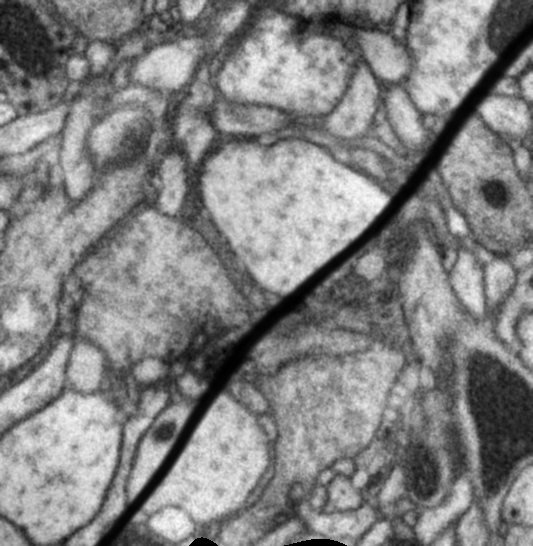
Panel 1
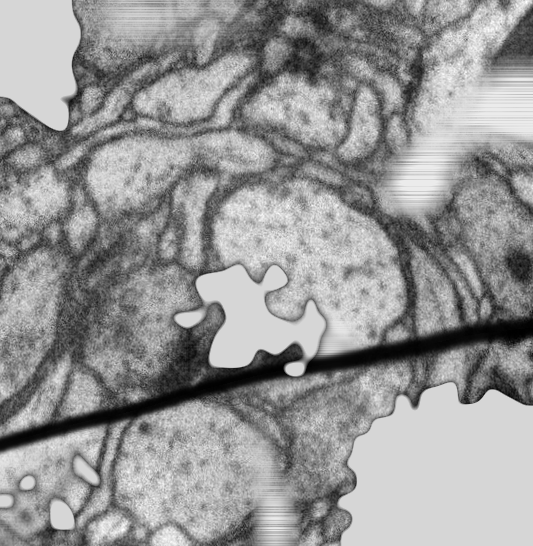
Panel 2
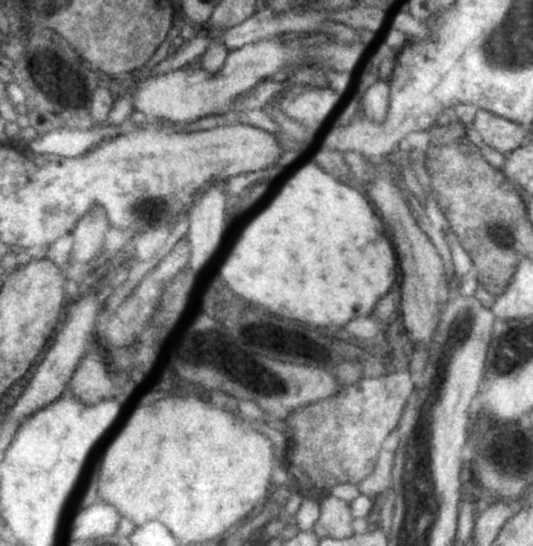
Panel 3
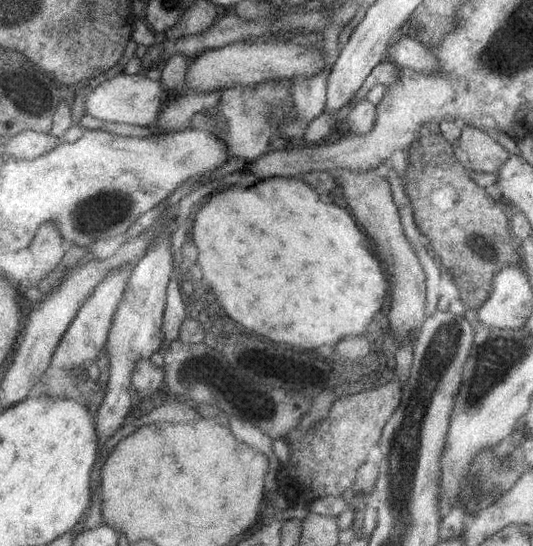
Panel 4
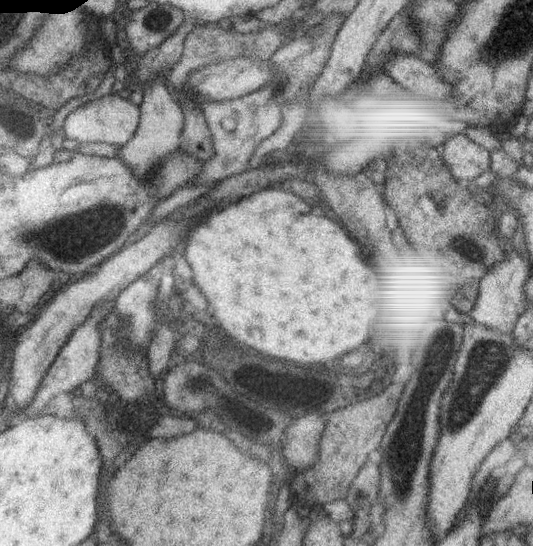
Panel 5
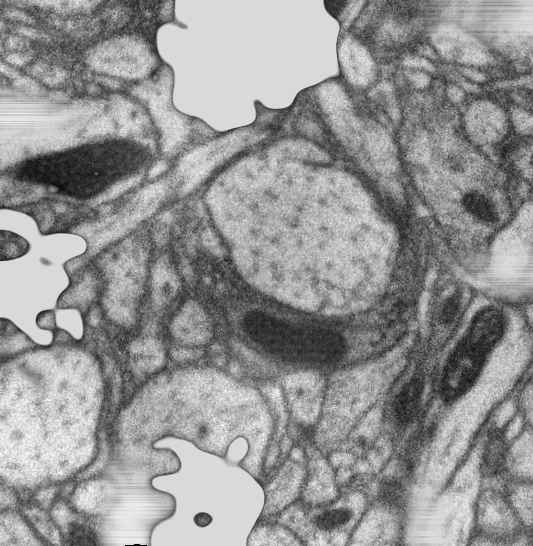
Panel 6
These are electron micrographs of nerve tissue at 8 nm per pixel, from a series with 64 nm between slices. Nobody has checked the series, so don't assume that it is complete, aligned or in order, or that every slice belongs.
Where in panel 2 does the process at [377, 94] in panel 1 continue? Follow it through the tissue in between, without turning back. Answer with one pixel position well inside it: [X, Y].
[364, 135]

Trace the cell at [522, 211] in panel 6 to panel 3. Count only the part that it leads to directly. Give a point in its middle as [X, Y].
[531, 287]

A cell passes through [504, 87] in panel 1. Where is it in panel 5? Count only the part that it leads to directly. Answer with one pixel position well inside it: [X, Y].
[464, 161]

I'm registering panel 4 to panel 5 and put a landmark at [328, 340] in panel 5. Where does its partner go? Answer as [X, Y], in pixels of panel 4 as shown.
[334, 328]

